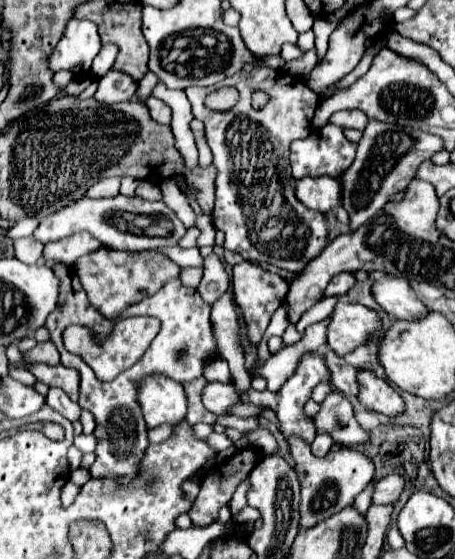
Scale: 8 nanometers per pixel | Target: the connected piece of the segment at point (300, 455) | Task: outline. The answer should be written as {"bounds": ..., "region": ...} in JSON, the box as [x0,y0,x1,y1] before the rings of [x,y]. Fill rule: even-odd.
{"bounds":[289,437,375,529],"region":[[[289,437],[289,445],[291,445],[291,457],[297,463],[295,471],[301,481],[301,503],[299,503],[299,527],[301,529],[317,525],[319,521],[325,521],[327,517],[349,507],[353,499],[373,479],[373,471],[375,471],[373,461],[355,449],[333,445],[323,459],[317,459],[311,453],[309,445],[305,441],[299,441],[299,437]]]}

